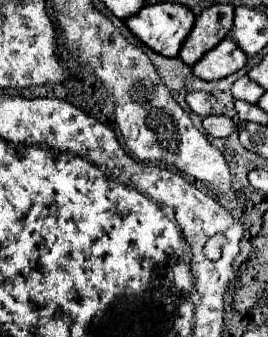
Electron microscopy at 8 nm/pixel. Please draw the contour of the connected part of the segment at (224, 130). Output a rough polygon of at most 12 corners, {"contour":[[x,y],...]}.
{"contour":[[225,115],[203,119],[211,137],[229,137],[235,123]]}

